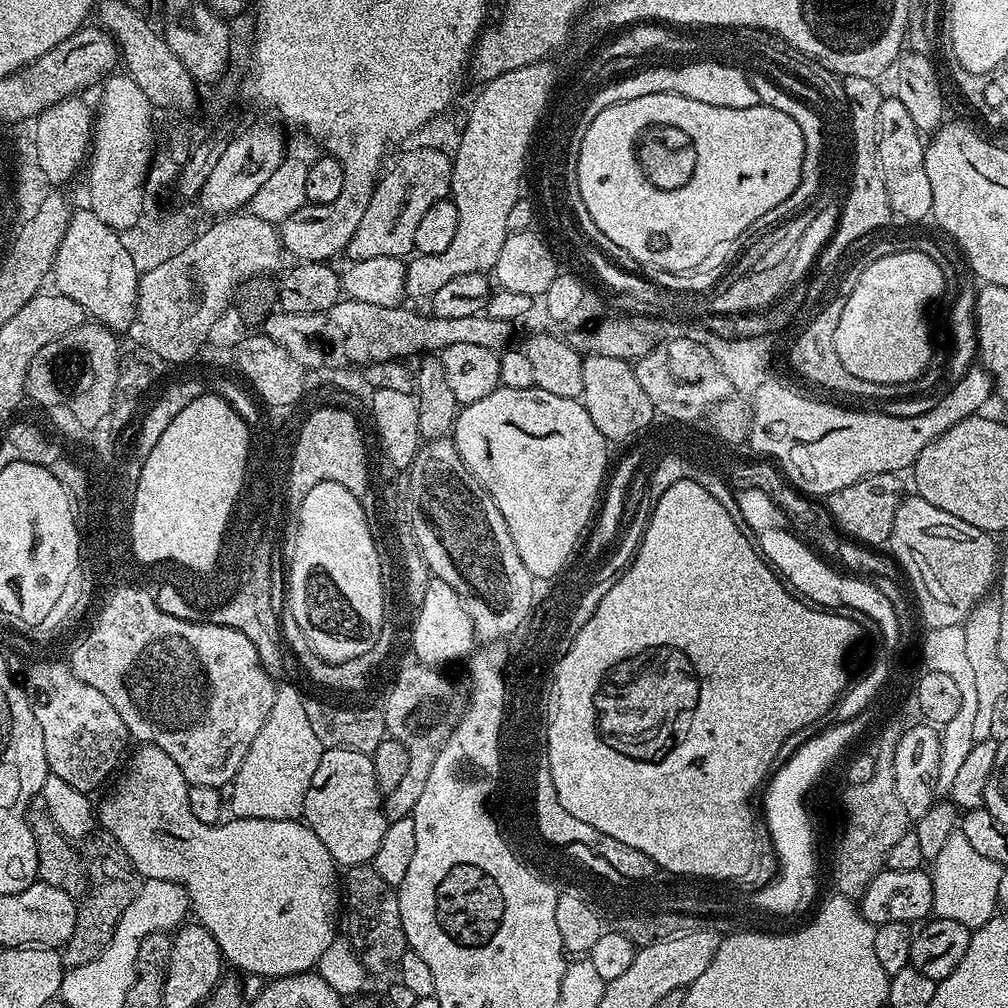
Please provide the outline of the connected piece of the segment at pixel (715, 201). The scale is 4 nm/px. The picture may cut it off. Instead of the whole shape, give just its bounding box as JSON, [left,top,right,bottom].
[577,92,806,274]

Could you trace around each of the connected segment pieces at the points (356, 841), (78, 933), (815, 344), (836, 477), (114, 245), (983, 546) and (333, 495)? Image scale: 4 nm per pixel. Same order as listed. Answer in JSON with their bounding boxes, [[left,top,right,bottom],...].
[[302,748,389,865],[28,798,139,966],[788,295,928,400],[747,366,994,498],[50,210,140,334],[887,494,998,628],[286,482,383,663]]

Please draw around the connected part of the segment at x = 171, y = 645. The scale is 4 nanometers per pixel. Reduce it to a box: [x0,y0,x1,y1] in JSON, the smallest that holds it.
[70,591,277,790]

